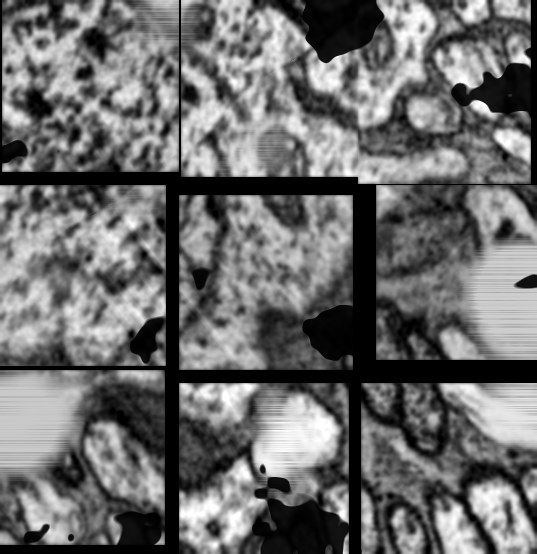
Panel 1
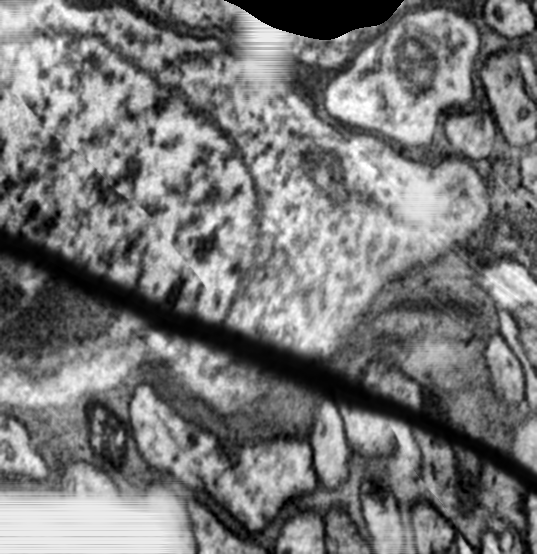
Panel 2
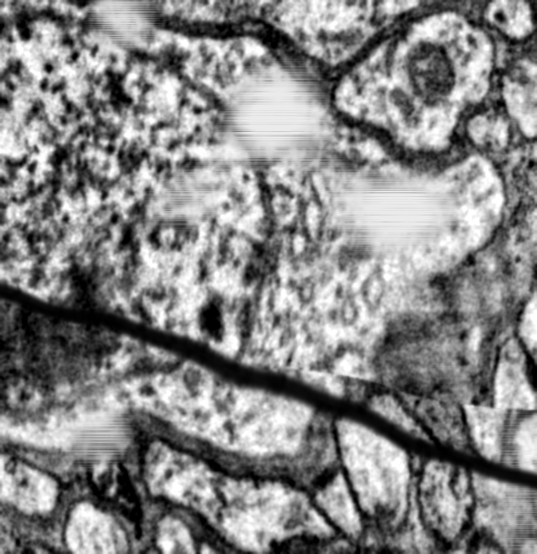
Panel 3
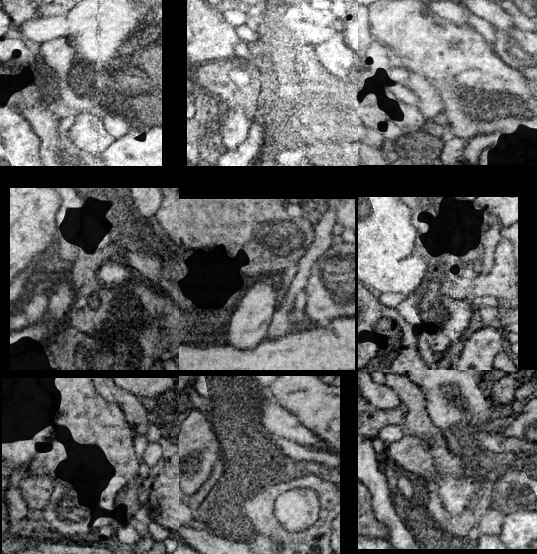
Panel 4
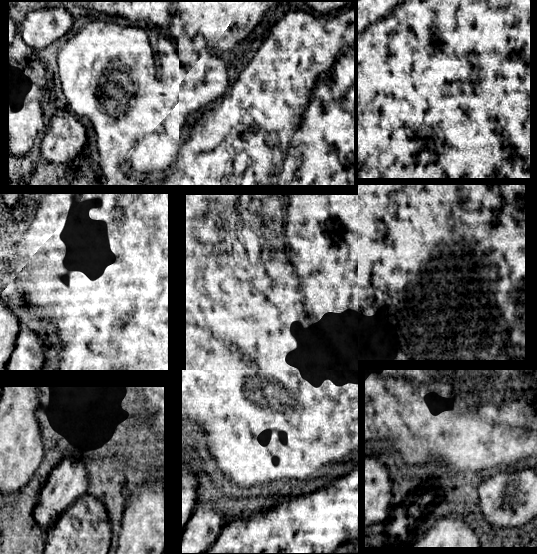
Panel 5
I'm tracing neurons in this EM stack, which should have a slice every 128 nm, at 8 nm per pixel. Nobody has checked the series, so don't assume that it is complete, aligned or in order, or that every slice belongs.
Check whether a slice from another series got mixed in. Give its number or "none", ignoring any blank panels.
4

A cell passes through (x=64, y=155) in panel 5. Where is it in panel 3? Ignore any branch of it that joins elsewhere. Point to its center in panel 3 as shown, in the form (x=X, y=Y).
(x=488, y=131)

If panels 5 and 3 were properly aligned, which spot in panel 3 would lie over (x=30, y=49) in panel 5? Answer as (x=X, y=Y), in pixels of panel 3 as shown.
(x=522, y=50)

